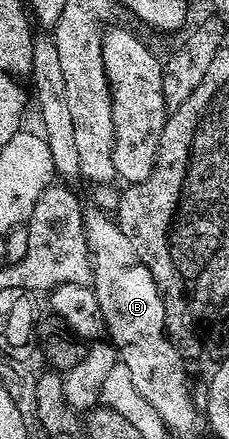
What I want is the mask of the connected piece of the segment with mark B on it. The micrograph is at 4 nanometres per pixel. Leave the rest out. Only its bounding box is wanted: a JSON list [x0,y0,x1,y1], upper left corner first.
[86,208,164,341]

